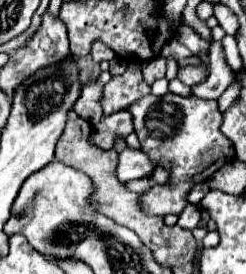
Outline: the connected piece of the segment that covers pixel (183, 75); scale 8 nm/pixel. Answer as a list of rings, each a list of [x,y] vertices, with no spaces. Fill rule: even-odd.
[[[186,64],[182,68],[178,68],[178,80],[182,80],[186,86],[192,86],[192,84],[198,84],[206,78],[206,72],[204,68],[198,68],[198,66],[192,66],[192,64]]]

